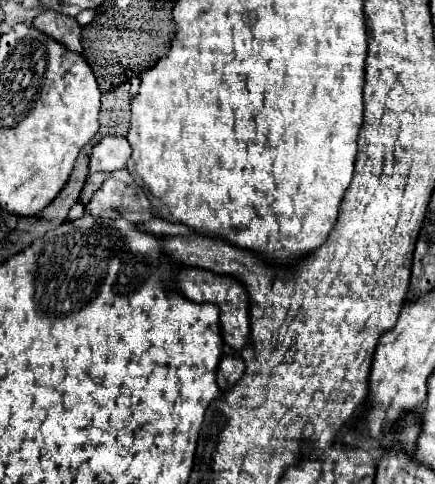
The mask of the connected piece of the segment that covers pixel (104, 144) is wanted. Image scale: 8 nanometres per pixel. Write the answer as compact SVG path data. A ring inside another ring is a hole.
M104 137L92 149L90 173L124 169L128 159L130 159L130 153L132 153L132 149L130 149L126 137Z

